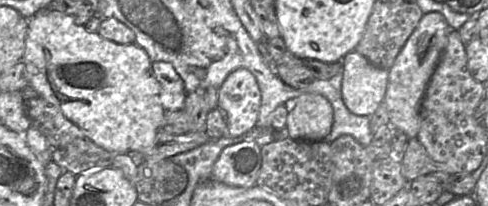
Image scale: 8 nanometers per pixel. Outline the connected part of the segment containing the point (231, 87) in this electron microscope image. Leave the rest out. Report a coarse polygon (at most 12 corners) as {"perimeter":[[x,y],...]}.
{"perimeter":[[246,68],[218,89],[226,134],[256,129],[261,92]]}

